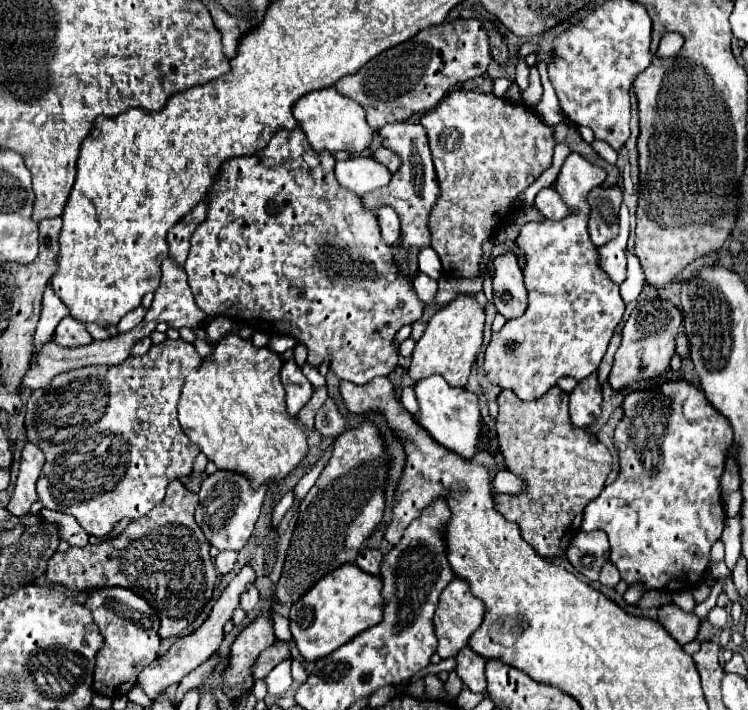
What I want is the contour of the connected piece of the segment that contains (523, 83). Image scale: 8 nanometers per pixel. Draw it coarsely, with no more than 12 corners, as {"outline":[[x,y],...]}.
{"outline":[[518,57],[517,86],[525,90],[529,86],[529,66]]}

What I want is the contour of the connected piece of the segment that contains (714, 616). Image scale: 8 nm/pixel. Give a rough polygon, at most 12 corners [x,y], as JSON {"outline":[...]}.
{"outline":[[715,606],[707,622],[721,628],[727,622],[725,608]]}

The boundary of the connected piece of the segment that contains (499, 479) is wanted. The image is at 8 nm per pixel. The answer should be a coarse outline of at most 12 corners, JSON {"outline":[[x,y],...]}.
{"outline":[[499,470],[493,488],[499,494],[519,494],[525,480],[509,470]]}

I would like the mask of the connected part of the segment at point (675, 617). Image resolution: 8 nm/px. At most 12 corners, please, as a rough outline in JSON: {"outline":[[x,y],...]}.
{"outline":[[675,604],[659,608],[659,622],[679,644],[695,640],[701,620]]}

